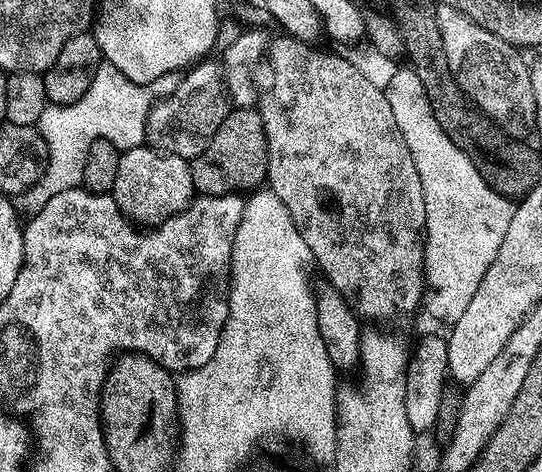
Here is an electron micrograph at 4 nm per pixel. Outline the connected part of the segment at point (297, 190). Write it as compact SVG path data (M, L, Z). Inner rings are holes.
M288 35L274 36L267 46L267 65L273 72L273 78L269 81L269 90L262 92L259 97L259 112L263 119L263 131L267 139L267 151L269 152L269 176L268 188L283 199L283 207L291 211L291 219L295 227L299 227L299 235L303 235L303 243L311 251L315 265L325 272L324 280L334 285L343 296L349 300L349 304L362 318L365 317L393 317L396 313L405 313L422 304L422 293L425 291L424 276L424 240L425 215L423 188L419 179L419 173L412 162L411 153L403 141L399 127L396 125L394 112L387 101L385 89L377 86L361 69L356 69L345 57L337 53L324 53L316 49L316 44L308 41L300 41L298 37Z

